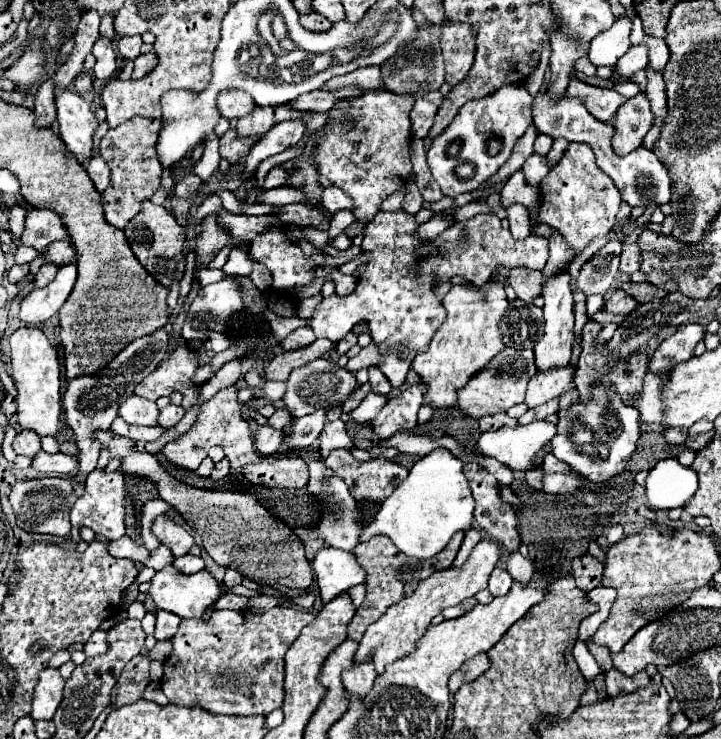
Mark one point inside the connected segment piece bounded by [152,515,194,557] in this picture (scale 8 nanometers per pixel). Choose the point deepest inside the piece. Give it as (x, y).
(178, 540)

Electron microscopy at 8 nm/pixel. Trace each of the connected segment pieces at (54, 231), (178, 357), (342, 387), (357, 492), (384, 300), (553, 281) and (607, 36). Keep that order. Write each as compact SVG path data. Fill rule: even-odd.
M30 209L26 217L26 231L22 235L22 245L30 245L44 253L54 241L70 241L64 223L50 209Z
M178 343L170 357L154 373L150 373L134 393L144 399L156 401L162 395L180 391L184 395L184 409L188 411L200 401L200 385L194 383L198 367L200 363L196 351L186 343Z
M314 359L310 361L308 365L302 365L298 369L294 369L288 377L288 389L282 397L284 405L290 409L292 417L302 417L302 415L308 415L308 413L314 413L316 409L326 409L326 407L332 407L332 405L338 405L342 403L356 387L356 377L342 369L338 363L332 363L328 359Z
M336 449L324 463L348 485L354 499L384 501L406 479L408 469L388 459L376 457L372 461L356 461L350 451Z
M404 211L376 213L366 225L362 241L364 253L370 255L364 277L358 277L358 285L350 295L324 297L308 321L316 337L332 343L344 339L356 323L368 323L372 341L380 349L378 367L392 387L400 387L406 381L414 357L428 349L430 339L444 321L446 311L436 297L440 283L462 275L474 285L484 285L498 263L544 269L548 259L548 239L530 235L524 241L514 241L510 231L502 229L496 215L474 215L468 221L454 221L442 235L430 241L418 239L416 231L418 223L414 215Z
M562 271L554 277L550 277L542 287L542 297L544 297L544 337L534 345L534 357L536 357L536 367L540 371L548 371L550 367L564 367L570 363L570 355L572 355L572 343L574 343L574 301L572 301L572 291L570 291L570 273Z
M622 17L622 19L616 19L608 31L598 33L592 39L590 51L588 51L588 59L592 61L592 65L614 67L616 61L630 49L630 39L628 39L630 27L632 27L630 19Z

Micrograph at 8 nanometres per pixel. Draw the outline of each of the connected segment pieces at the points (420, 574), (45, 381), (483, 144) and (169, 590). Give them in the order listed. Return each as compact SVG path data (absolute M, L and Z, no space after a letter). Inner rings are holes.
M464 531L456 533L454 539L432 559L424 559L424 561L418 561L414 557L408 557L408 555L402 555L394 543L390 543L388 537L384 535L374 535L370 541L366 543L360 543L356 549L354 549L354 555L356 559L360 561L360 565L366 569L368 573L368 579L366 579L366 589L368 589L368 595L366 595L366 601L364 605L356 611L354 619L350 621L348 625L348 639L360 643L366 627L370 623L374 623L384 611L386 607L390 607L392 603L398 603L400 599L406 597L406 595L412 595L416 590L420 580L426 579L432 575L432 573L450 567L460 549L460 543L464 539Z
M22 327L10 337L12 369L16 379L18 423L22 429L32 429L40 437L56 435L60 427L60 363L54 347L38 327Z
M504 85L498 91L490 93L482 99L468 101L452 125L446 127L442 135L434 139L434 145L428 149L428 165L442 187L442 193L448 197L456 197L460 193L476 191L482 183L486 183L496 171L506 163L512 153L516 139L526 131L532 123L530 113L532 97L526 87L520 85Z
M166 565L164 569L156 571L156 575L150 581L150 597L154 599L158 609L170 611L182 619L188 617L202 617L202 613L208 611L208 607L218 599L220 591L218 591L218 583L216 579L208 573L208 571L198 571L196 575L184 575L184 573L176 573L174 565Z

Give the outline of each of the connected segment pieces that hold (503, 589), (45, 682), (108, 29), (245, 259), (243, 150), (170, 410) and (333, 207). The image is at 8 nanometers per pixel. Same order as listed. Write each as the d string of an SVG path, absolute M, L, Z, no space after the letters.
M494 569L490 573L490 583L488 583L488 589L492 595L506 595L512 587L512 577L506 569Z
M46 667L40 673L40 681L34 689L34 705L32 705L32 717L34 719L52 719L64 691L64 679L58 669Z
M106 14L102 16L99 31L101 37L106 37L110 40L114 38L116 33L113 28L113 18L111 15Z
M234 247L226 265L222 267L222 271L226 275L244 275L248 277L250 271L252 271L252 259L248 257L246 249L244 247Z
M228 129L222 135L222 157L230 165L236 165L236 161L240 161L240 157L248 155L248 149L252 149L252 145L256 145L256 141L252 141L250 137L240 137L236 133L236 129Z
M168 405L168 407L164 407L164 409L160 411L156 425L158 425L158 427L164 427L164 429L170 429L170 427L174 427L182 417L184 417L184 409L182 409L182 407L178 407L178 405Z
M326 187L326 189L324 189L322 205L324 205L324 209L328 209L330 213L336 213L336 211L342 211L342 209L348 209L348 211L354 209L352 199L350 199L342 189L338 189L338 187Z

